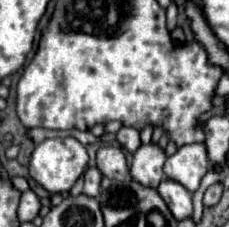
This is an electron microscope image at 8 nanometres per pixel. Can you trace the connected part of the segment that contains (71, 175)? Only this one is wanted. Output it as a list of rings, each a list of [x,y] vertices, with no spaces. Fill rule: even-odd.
[[[48,138],[30,156],[30,176],[50,194],[68,192],[88,166],[86,148],[74,138]]]

